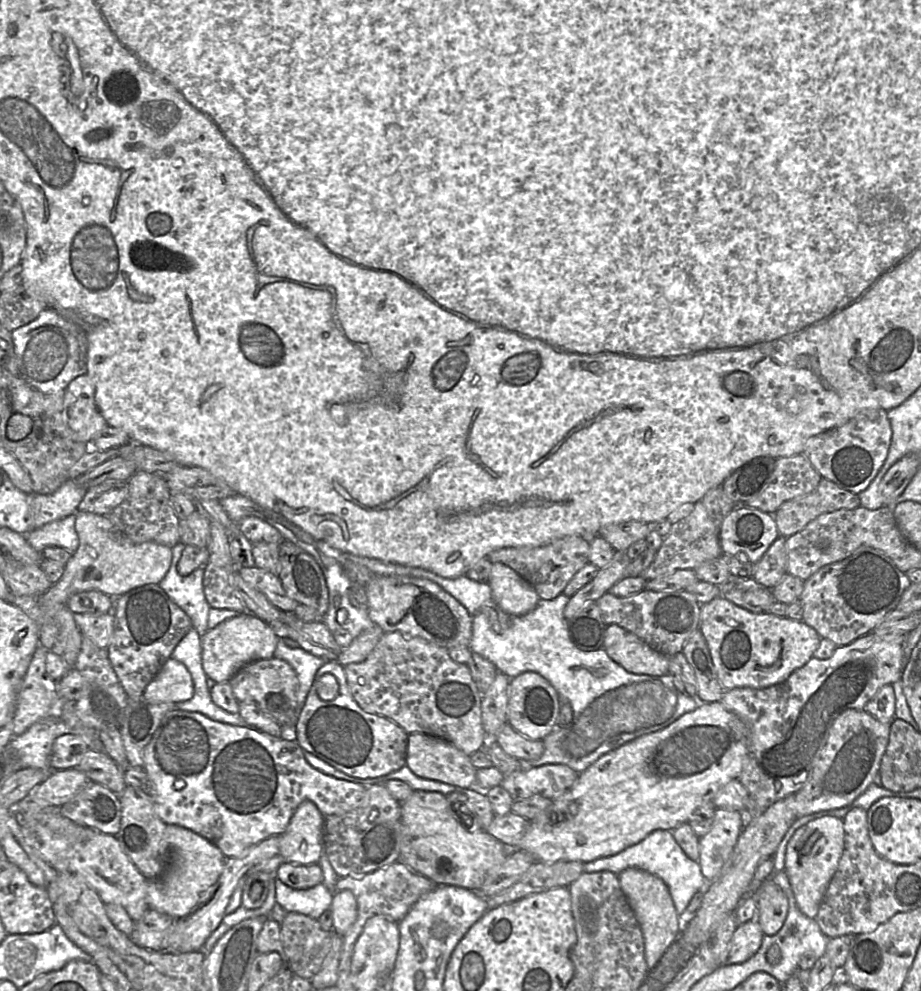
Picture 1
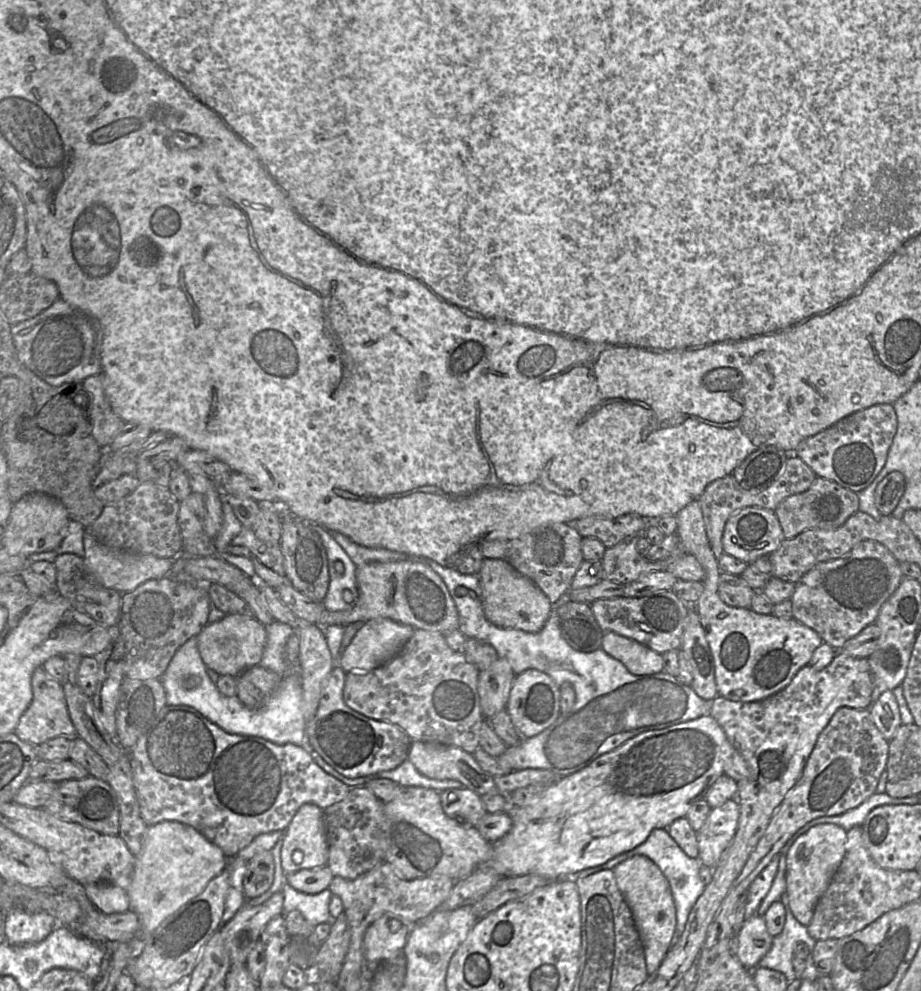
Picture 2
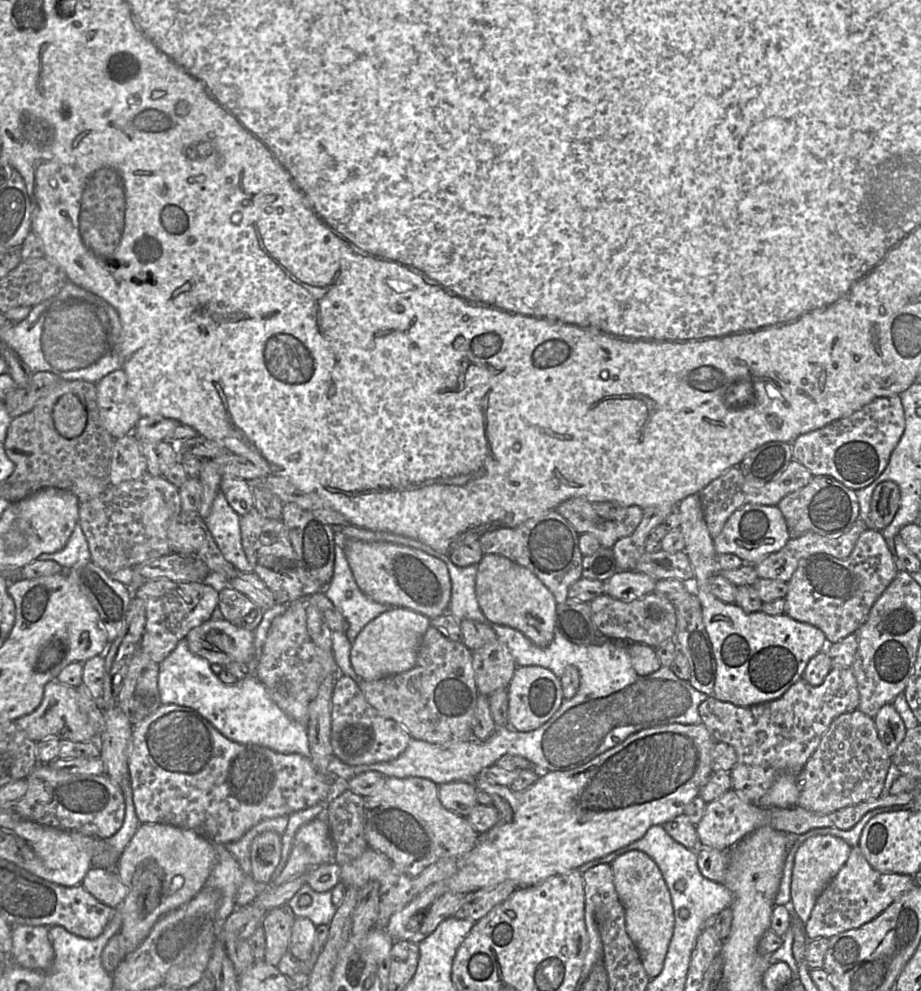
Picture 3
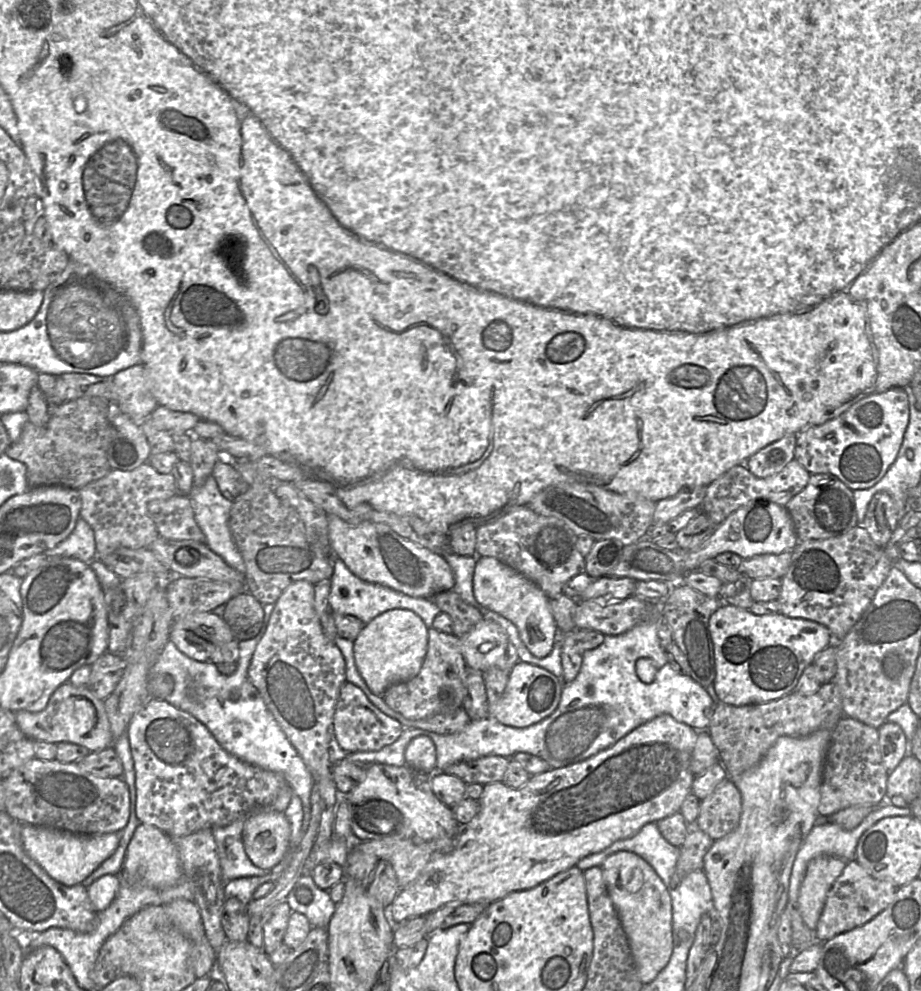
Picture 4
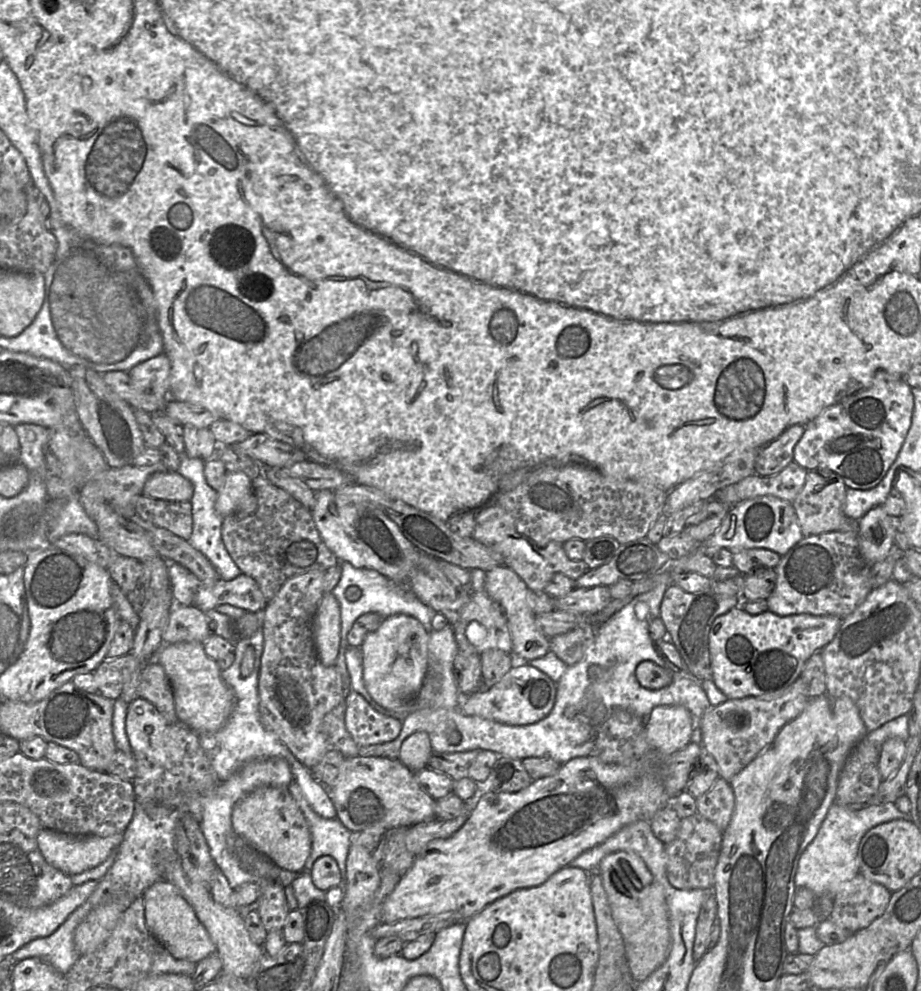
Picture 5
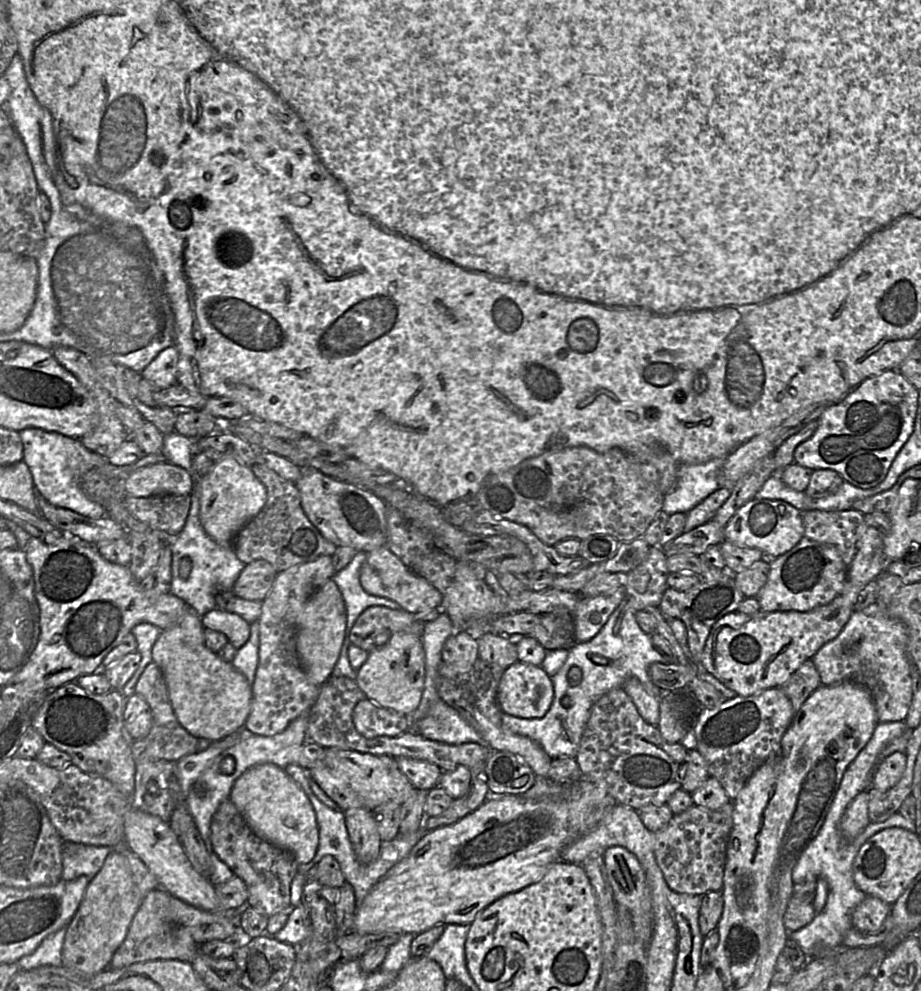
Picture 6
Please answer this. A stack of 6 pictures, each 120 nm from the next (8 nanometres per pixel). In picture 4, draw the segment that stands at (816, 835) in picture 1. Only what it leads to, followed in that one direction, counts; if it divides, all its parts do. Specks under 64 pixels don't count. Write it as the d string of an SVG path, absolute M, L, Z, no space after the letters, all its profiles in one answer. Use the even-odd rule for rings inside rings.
M828 855L817 856L808 863L799 889L798 904L804 924L811 930L815 930L827 893L846 864L844 859Z

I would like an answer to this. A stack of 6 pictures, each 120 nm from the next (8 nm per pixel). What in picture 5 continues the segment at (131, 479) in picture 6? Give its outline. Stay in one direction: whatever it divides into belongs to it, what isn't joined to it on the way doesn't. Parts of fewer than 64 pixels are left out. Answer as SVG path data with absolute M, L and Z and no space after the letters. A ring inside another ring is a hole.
M177 471L152 474L144 484L143 495L173 501L190 501L193 495L192 483Z

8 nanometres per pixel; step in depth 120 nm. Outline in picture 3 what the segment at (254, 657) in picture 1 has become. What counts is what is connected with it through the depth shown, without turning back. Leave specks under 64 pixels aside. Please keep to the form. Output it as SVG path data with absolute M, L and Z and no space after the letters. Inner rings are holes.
M212 620L191 629L185 640L189 649L210 664L230 662L248 664L254 654L254 632L227 620Z

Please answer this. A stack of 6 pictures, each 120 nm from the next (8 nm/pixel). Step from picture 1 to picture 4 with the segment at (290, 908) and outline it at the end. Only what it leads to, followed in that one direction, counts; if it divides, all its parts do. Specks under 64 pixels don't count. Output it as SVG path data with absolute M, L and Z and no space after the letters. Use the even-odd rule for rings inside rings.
M305 873L297 880L286 901L292 912L305 915L313 927L322 928L327 928L337 905L331 900L328 890L316 886L311 873ZM301 887L306 887L312 892L312 900L308 904L301 904L296 898Z

